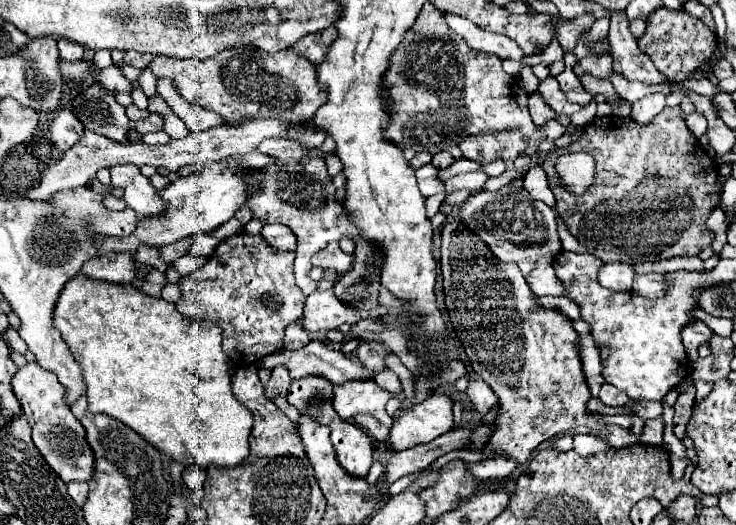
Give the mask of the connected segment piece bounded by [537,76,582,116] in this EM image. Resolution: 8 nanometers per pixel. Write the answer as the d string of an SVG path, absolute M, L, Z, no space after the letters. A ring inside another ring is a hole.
M555 76L545 78L545 80L539 84L537 92L543 96L543 100L545 100L557 114L573 116L575 112L579 112L579 110L582 109L582 106L579 104L567 102L567 100L565 100L565 96L563 96L563 92L561 92L559 82L557 82Z

